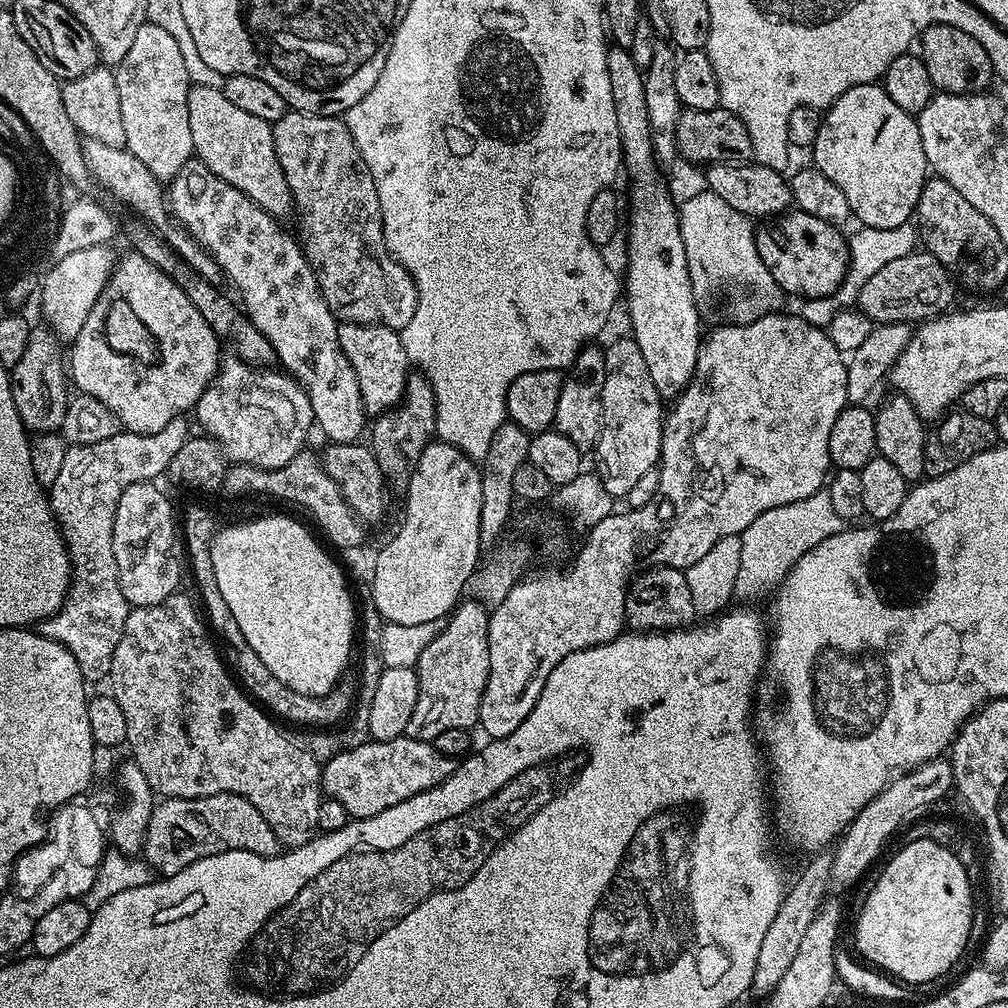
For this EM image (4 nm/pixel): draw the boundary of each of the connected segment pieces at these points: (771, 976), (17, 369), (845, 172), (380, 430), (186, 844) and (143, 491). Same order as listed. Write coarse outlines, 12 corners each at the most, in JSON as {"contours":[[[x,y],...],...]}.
{"contours":[[[815,853],[762,938],[757,989],[769,991],[798,954],[827,899],[835,853]],[[33,327],[10,369],[12,407],[31,433],[59,431],[70,399],[63,343]],[[879,83],[823,113],[811,163],[863,227],[913,219],[930,172]],[[424,373],[370,424],[387,487],[407,493],[436,436],[436,395]],[[200,796],[155,805],[143,859],[173,876],[242,850],[279,856],[270,822],[246,798]],[[143,480],[114,514],[132,608],[177,595],[186,549],[168,496]]]}

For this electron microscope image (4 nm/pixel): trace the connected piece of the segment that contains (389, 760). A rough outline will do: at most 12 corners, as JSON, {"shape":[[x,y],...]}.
{"shape":[[372,740],[324,762],[327,799],[365,820],[456,766],[427,740]]}

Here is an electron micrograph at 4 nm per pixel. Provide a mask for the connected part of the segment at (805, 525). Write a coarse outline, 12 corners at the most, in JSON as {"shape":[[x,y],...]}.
{"shape":[[824,490],[766,510],[739,535],[735,599],[775,589],[845,531]]}

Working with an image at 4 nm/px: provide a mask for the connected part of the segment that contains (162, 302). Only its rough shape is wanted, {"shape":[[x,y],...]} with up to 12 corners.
{"shape":[[120,256],[70,380],[127,431],[191,413],[221,337],[177,280]]}

